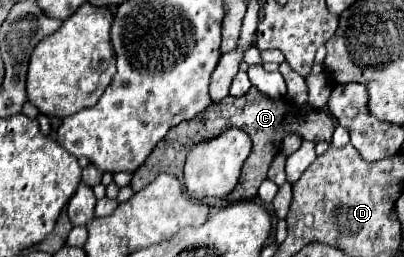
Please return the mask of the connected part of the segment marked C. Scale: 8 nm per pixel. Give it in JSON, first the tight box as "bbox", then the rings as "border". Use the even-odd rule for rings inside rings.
{"bbox":[131,86,335,202],"border":[[[251,86],[249,94],[245,94],[245,96],[239,96],[239,98],[227,96],[221,102],[211,104],[207,110],[203,110],[195,118],[191,118],[187,122],[181,122],[179,126],[171,128],[169,134],[149,154],[149,158],[145,160],[145,164],[139,170],[135,170],[135,174],[131,178],[131,188],[133,188],[133,192],[139,192],[145,184],[153,182],[161,174],[161,156],[163,156],[163,172],[173,174],[179,180],[183,180],[183,164],[185,164],[185,158],[187,158],[187,154],[191,152],[191,148],[195,144],[205,142],[205,140],[211,140],[211,138],[219,136],[223,130],[227,130],[227,128],[241,128],[241,130],[245,130],[251,136],[251,140],[257,140],[257,146],[251,150],[249,158],[243,164],[241,184],[235,190],[233,202],[255,200],[257,188],[267,178],[267,168],[269,168],[269,164],[271,164],[275,152],[279,150],[281,140],[283,140],[283,136],[287,132],[295,132],[301,138],[311,140],[311,142],[319,142],[319,140],[327,140],[329,142],[331,140],[333,130],[335,130],[335,124],[333,124],[333,120],[331,120],[329,114],[325,114],[323,110],[309,110],[307,112],[307,118],[303,118],[303,116],[305,116],[303,110],[297,110],[291,102],[281,100],[281,98],[265,96],[255,86]]]}

